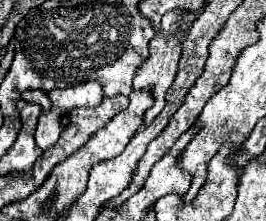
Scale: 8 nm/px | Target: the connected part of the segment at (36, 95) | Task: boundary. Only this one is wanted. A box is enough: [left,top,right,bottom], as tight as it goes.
[21,90,53,110]

